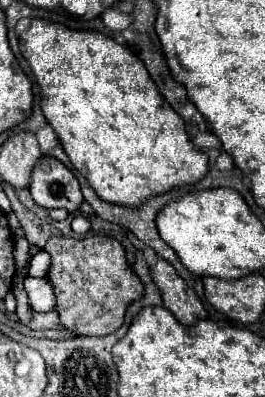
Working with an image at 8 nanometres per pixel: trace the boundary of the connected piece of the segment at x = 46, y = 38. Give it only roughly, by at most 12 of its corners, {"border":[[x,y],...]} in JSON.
{"border":[[32,19],[40,107],[102,201],[196,183],[206,153],[128,47]]}

